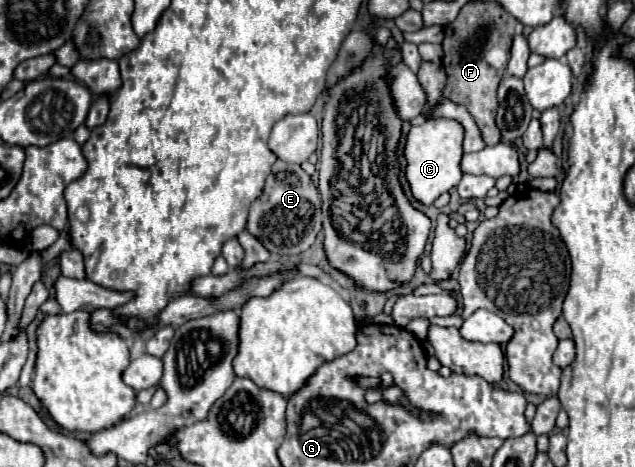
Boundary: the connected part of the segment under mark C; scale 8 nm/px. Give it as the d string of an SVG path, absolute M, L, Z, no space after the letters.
M448 118L426 120L424 124L410 128L406 136L406 146L404 146L406 180L410 184L412 196L420 204L430 206L442 192L448 192L460 182L462 178L462 170L460 170L462 140L464 140L462 126L456 120L448 120Z

